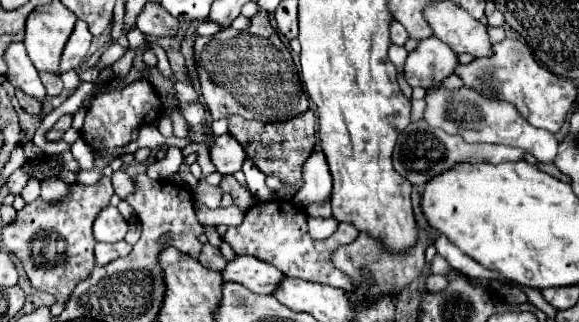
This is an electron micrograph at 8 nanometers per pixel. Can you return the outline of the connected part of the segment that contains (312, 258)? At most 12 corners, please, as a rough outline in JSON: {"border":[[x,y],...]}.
{"border":[[290,200],[254,204],[224,240],[284,276],[350,290],[330,264],[358,230],[308,236]]}

